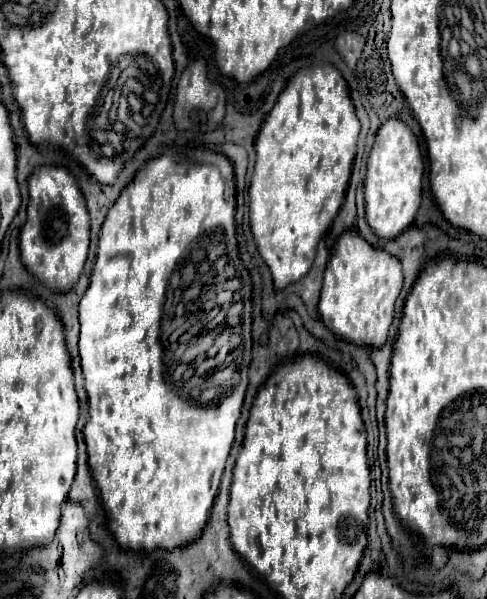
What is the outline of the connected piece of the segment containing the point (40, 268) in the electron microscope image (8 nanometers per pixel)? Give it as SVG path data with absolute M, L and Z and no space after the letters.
M42 165L28 179L28 193L28 219L20 231L22 261L48 287L68 291L84 269L90 245L88 209L84 209L80 187L66 167Z

